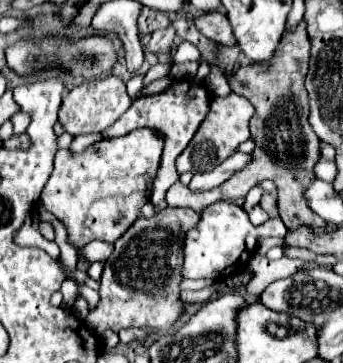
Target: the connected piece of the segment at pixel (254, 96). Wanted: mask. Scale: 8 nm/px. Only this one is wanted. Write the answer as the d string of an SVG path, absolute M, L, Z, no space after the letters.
M301 23L293 33L283 33L283 39L279 43L279 49L275 51L273 61L269 63L251 63L241 65L231 77L229 85L233 93L247 97L255 105L255 115L251 119L251 137L255 139L255 157L253 161L221 183L219 187L205 191L205 193L193 193L183 183L175 183L167 191L167 205L169 207L191 207L197 213L201 213L209 203L221 201L221 199L245 199L251 187L255 187L255 179L273 179L279 191L279 213L289 231L295 231L297 227L309 227L313 233L323 233L327 227L327 221L323 221L319 215L309 211L307 201L303 199L303 189L313 181L313 167L319 161L319 139L313 133L311 125L307 123L309 117L309 99L307 91L303 87L305 75L309 67L309 35L305 31L305 23Z

